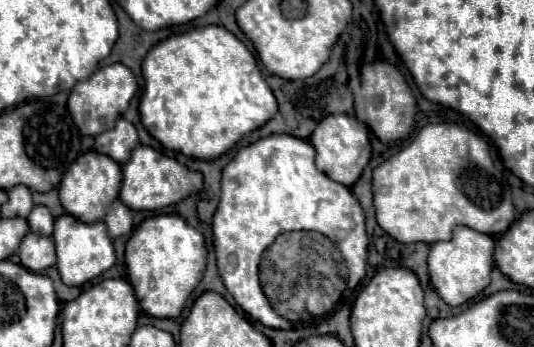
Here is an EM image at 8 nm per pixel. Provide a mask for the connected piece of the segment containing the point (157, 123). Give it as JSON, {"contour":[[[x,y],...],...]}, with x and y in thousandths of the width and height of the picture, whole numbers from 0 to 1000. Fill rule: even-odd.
{"contour":[[[395,69],[316,104],[268,167],[268,225],[272,259],[260,300],[268,363],[305,427],[339,438],[354,455],[403,461],[519,329],[519,288],[493,231],[474,156],[418,75]]]}

